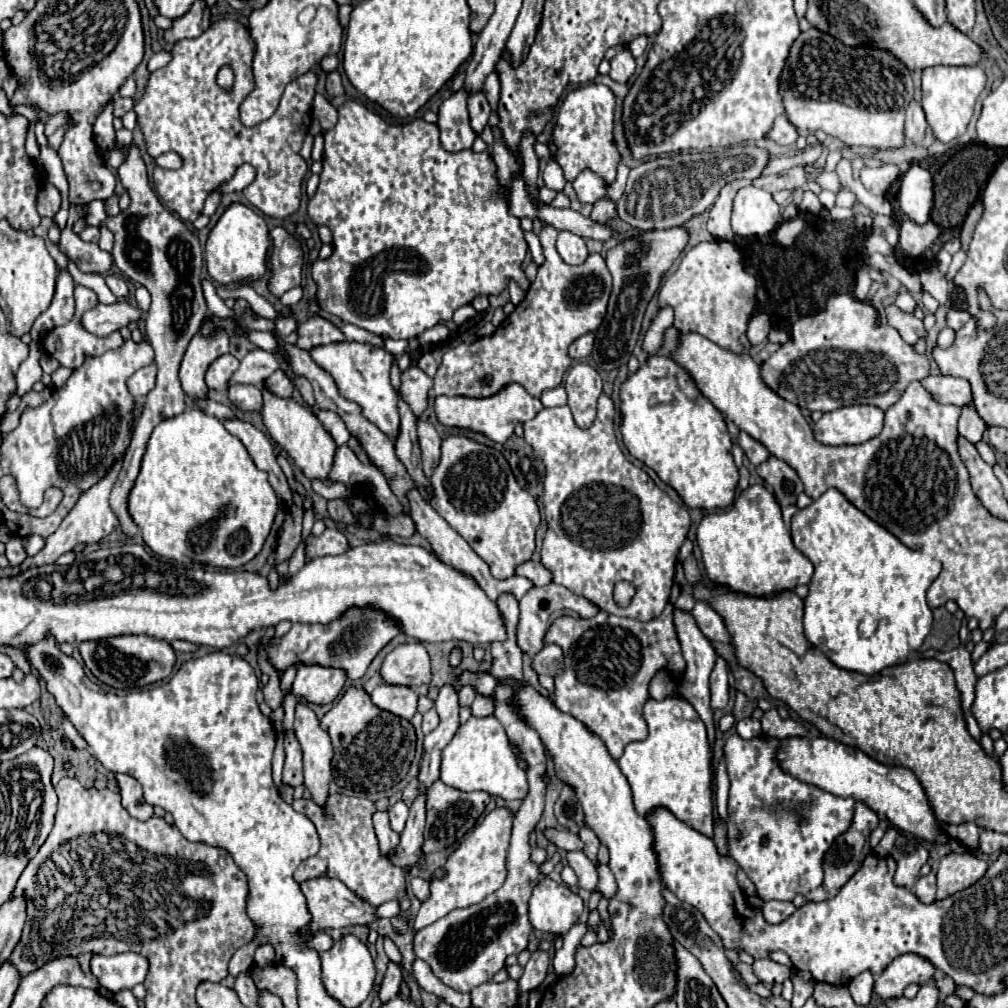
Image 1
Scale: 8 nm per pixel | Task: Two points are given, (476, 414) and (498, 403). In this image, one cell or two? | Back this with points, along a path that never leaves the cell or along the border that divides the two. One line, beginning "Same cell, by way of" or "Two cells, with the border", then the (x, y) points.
Same cell, by way of (485, 407)

